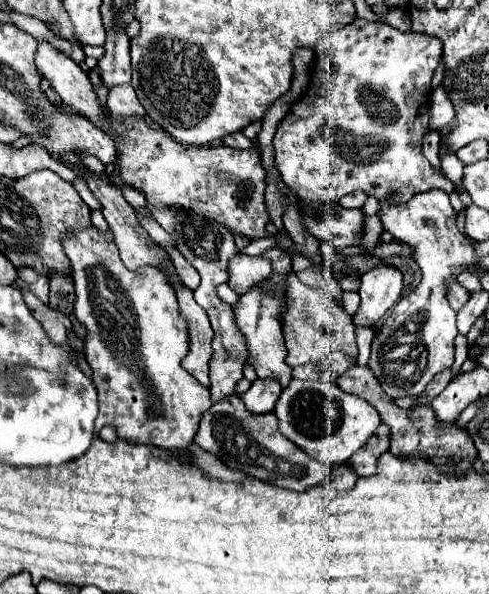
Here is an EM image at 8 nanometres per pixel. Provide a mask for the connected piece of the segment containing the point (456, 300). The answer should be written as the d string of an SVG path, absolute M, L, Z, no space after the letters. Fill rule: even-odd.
M454 282L454 286L450 286L448 300L450 300L450 306L452 306L456 312L466 304L468 298L470 298L470 292L468 292L464 286L460 286L458 282Z

